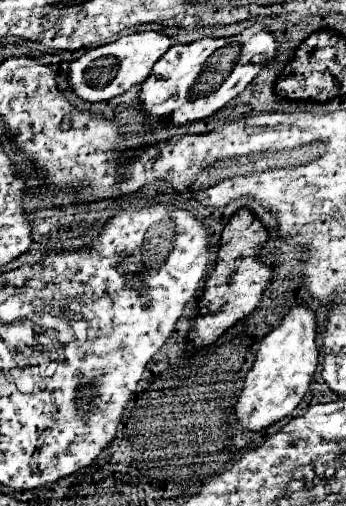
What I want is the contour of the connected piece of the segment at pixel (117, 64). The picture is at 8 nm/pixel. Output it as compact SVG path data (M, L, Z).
M144 31L144 33L130 33L122 35L120 39L90 49L82 57L70 63L68 67L68 87L84 101L88 103L100 103L110 101L112 97L128 91L134 85L140 85L148 73L152 71L158 57L162 57L172 47L172 37L166 37L156 31Z

